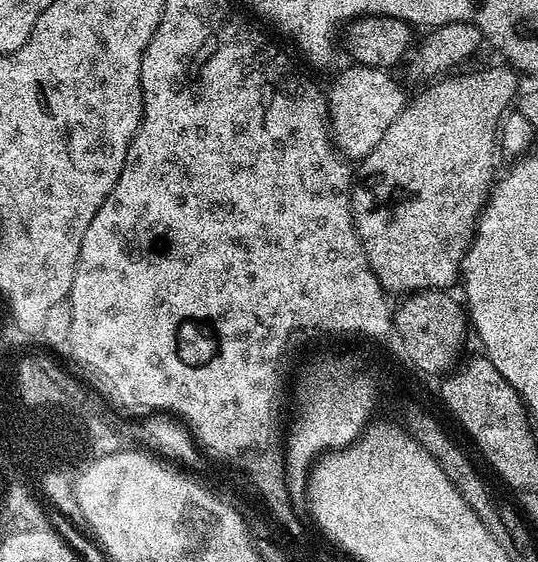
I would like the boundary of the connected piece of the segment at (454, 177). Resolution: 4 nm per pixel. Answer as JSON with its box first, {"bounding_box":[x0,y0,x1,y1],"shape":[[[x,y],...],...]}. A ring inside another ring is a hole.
{"bounding_box":[352,63,520,295],"shape":[[[505,63],[497,64],[472,73],[458,71],[427,84],[430,86],[423,93],[407,100],[376,148],[361,158],[362,166],[356,169],[357,181],[352,189],[354,226],[368,263],[387,294],[409,295],[422,289],[446,291],[459,280],[462,261],[474,241],[478,216],[496,180],[494,152],[500,149],[500,126],[520,93],[519,74]]]}

